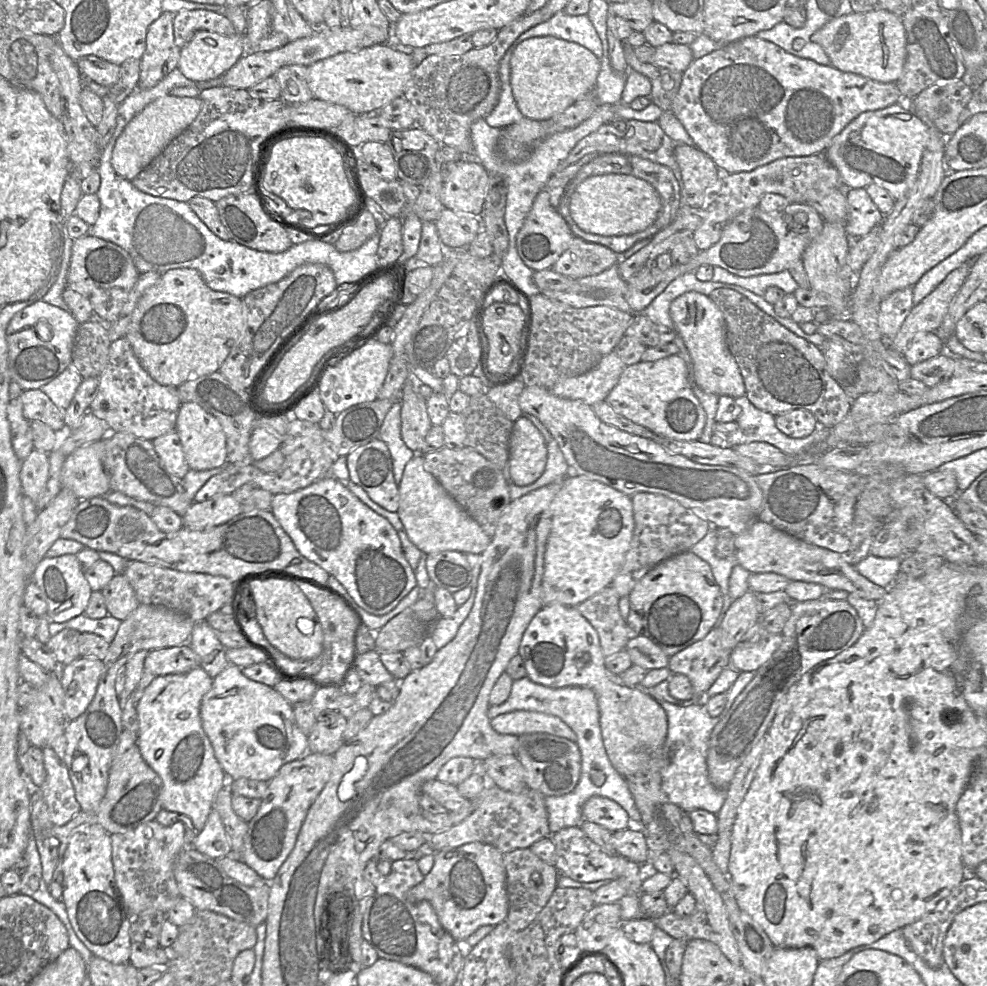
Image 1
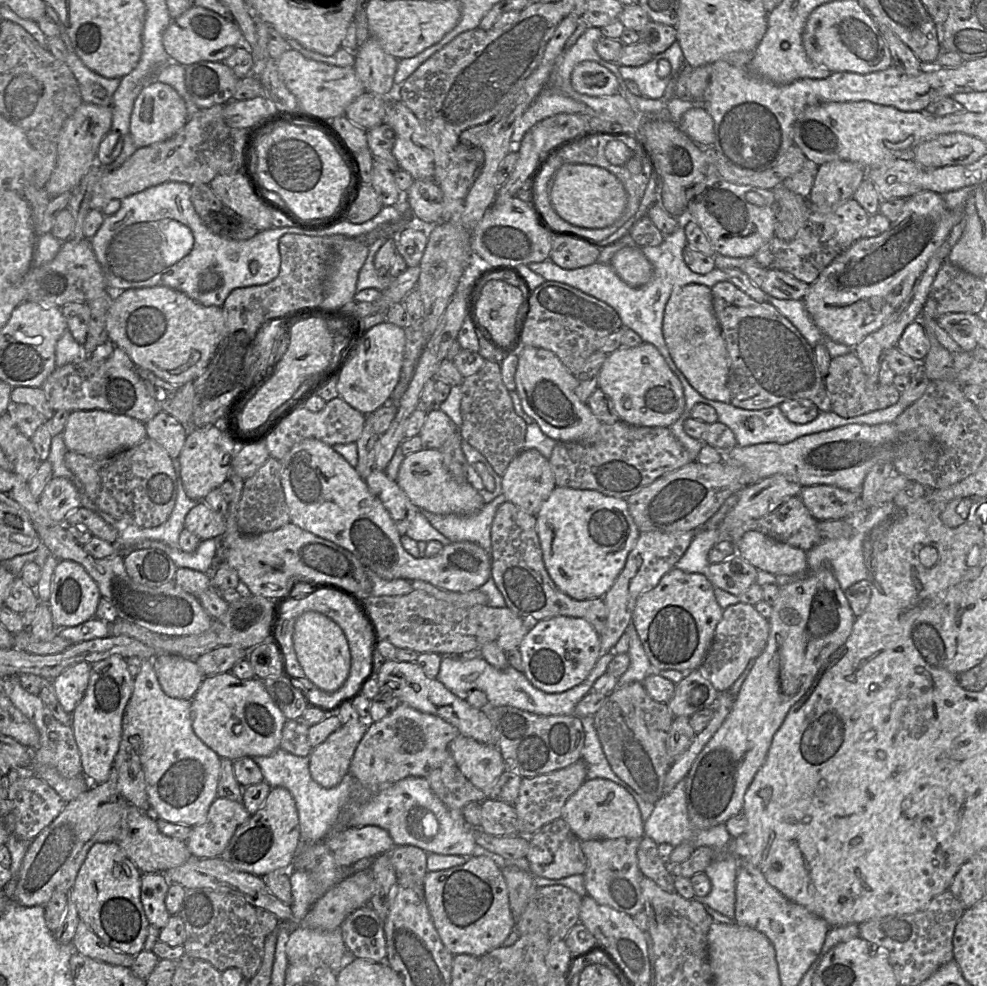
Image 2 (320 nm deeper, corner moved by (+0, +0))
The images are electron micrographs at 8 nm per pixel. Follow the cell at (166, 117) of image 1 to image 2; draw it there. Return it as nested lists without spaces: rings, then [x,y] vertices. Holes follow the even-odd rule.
[[[153,81],[136,98],[131,115],[130,135],[139,148],[162,142],[175,136],[189,120],[186,104],[170,85]]]

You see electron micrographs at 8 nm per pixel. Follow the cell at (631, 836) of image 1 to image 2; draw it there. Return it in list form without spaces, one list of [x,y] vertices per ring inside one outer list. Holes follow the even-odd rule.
[[[641,838],[637,849],[638,867],[641,874],[653,880],[667,892],[676,892],[671,865],[664,863],[658,852],[658,844],[651,838]]]

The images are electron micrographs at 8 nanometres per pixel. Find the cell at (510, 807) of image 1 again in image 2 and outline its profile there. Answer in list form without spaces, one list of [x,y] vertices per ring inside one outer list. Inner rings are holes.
[[[583,759],[575,763],[534,778],[522,778],[519,794],[514,803],[518,818],[518,836],[531,837],[544,825],[562,817],[566,801],[587,779],[587,764]]]

